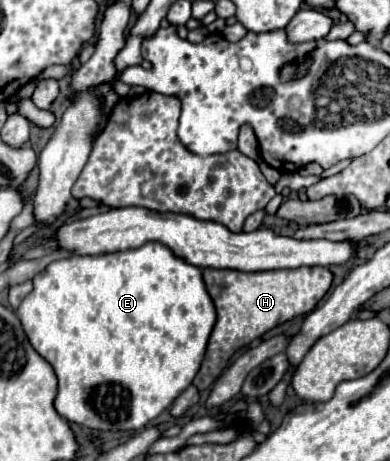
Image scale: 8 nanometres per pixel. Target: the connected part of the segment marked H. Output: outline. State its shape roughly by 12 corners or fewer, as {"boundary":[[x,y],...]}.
{"boundary":[[207,267],[217,309],[199,391],[237,349],[331,287],[327,267],[255,273]]}

